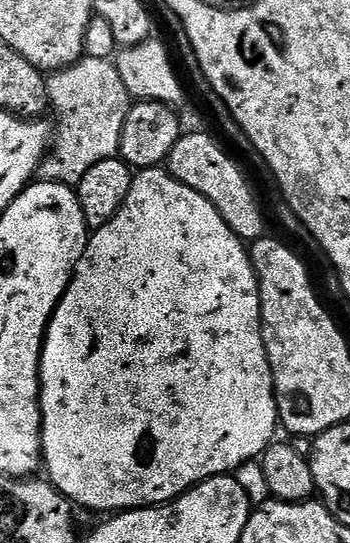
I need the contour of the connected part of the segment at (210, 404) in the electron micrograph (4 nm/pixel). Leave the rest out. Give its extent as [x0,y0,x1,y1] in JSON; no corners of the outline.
[41,167,279,515]

